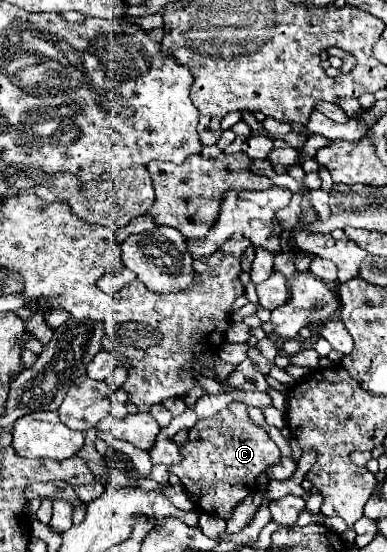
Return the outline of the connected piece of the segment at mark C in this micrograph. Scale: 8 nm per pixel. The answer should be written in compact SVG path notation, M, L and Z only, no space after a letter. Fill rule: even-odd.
M237 401L209 419L199 419L191 429L189 443L185 443L179 453L183 457L181 463L171 465L169 471L179 477L197 511L213 513L225 521L229 521L233 509L241 505L245 497L259 491L255 483L257 477L281 457L279 447L267 431L249 419L247 405Z

